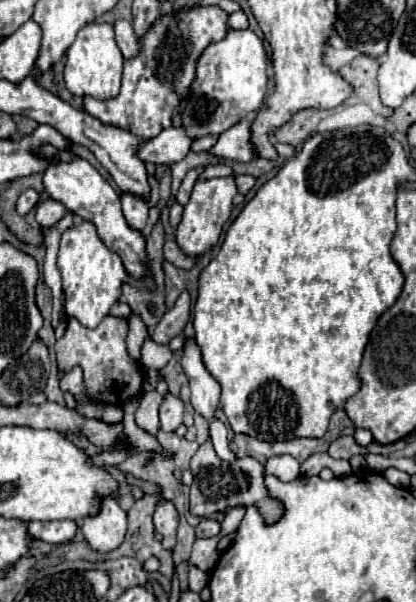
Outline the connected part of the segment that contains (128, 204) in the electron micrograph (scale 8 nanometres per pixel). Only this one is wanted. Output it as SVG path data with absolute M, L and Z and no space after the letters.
M124 193L122 209L124 209L124 217L130 223L130 227L136 231L142 231L146 225L146 219L148 219L148 205L142 199L138 199L130 193Z

